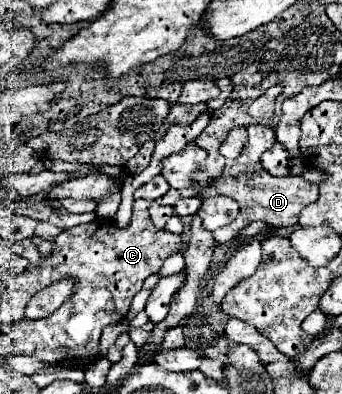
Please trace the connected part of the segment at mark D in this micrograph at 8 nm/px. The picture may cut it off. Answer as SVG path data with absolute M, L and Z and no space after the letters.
M249 126L247 132L249 132L249 140L243 148L243 154L239 158L226 162L223 170L224 174L221 175L221 178L215 180L215 184L211 184L211 186L197 186L201 190L201 194L223 194L223 196L235 198L241 204L241 210L239 210L235 222L213 232L213 238L219 244L229 242L247 222L253 222L253 220L263 220L267 224L275 224L275 226L283 226L283 228L295 226L297 218L299 218L299 212L305 206L317 202L317 198L319 198L317 184L307 182L301 176L275 178L269 172L265 172L265 168L261 168L261 162L259 162L261 154L267 148L271 148L271 144L275 142L273 128Z

